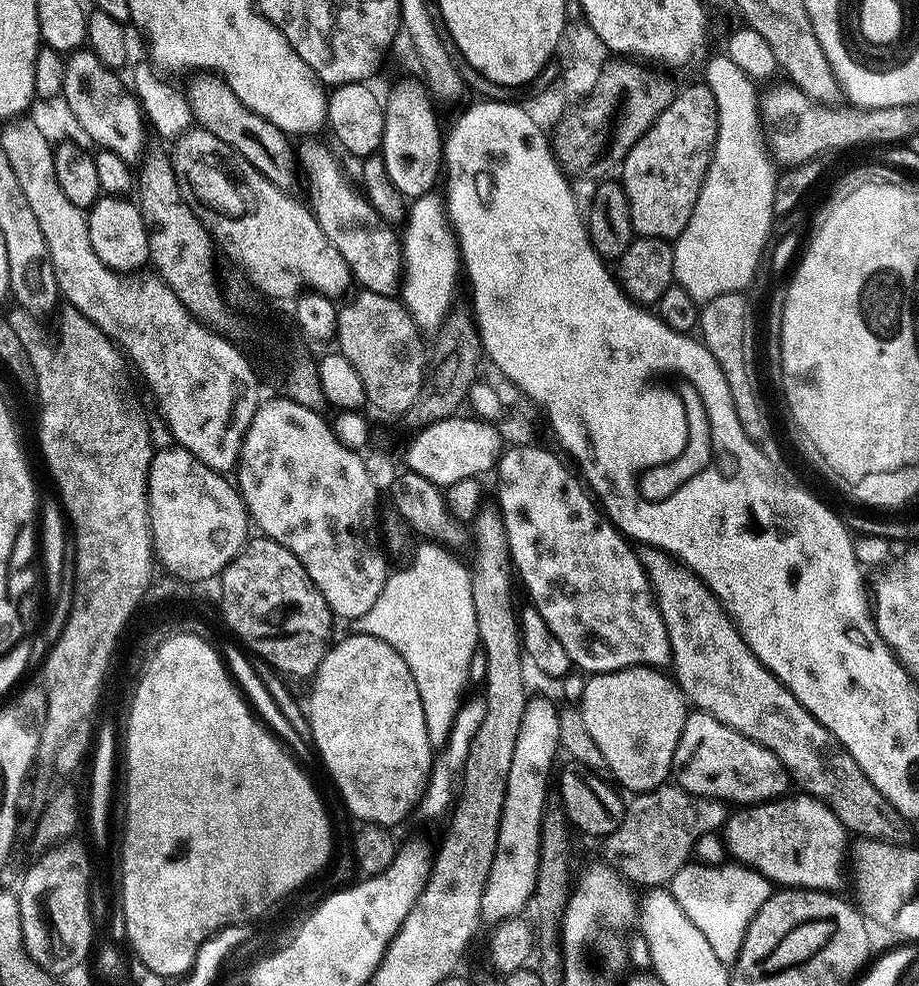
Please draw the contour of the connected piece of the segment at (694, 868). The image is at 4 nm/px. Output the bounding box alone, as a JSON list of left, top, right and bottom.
[670,862,770,966]

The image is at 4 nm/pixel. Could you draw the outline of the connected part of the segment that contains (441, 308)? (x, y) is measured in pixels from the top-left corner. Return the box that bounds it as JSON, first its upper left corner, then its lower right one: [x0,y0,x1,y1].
[398,195,458,330]

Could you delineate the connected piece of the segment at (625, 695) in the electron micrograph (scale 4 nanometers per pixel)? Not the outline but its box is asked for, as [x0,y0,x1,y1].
[578,666,689,794]

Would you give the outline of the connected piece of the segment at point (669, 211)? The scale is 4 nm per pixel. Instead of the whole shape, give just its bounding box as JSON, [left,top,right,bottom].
[622,82,717,242]

